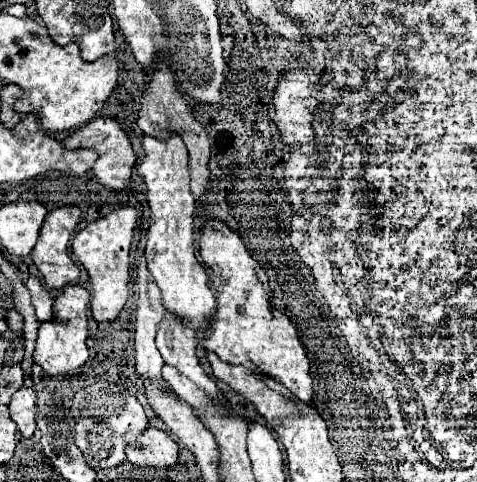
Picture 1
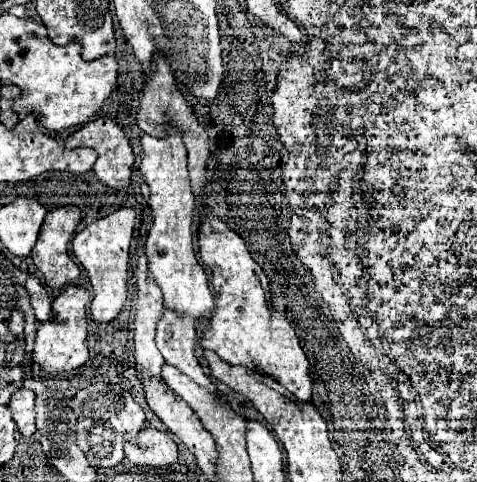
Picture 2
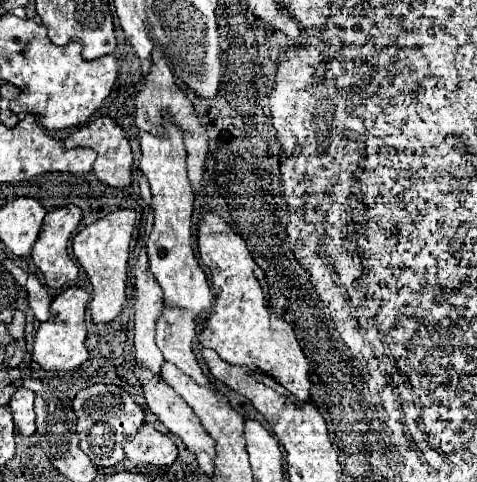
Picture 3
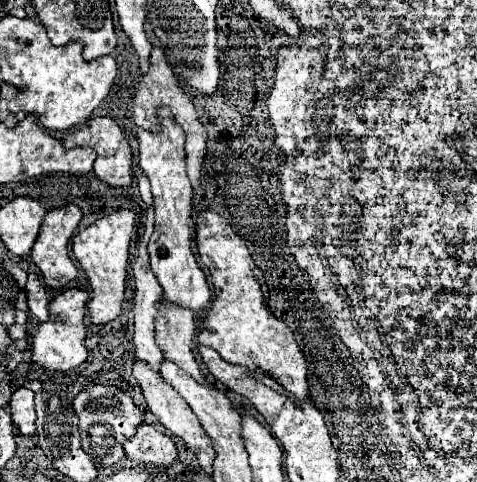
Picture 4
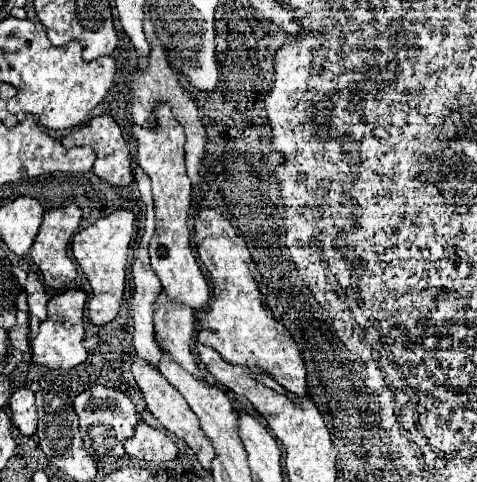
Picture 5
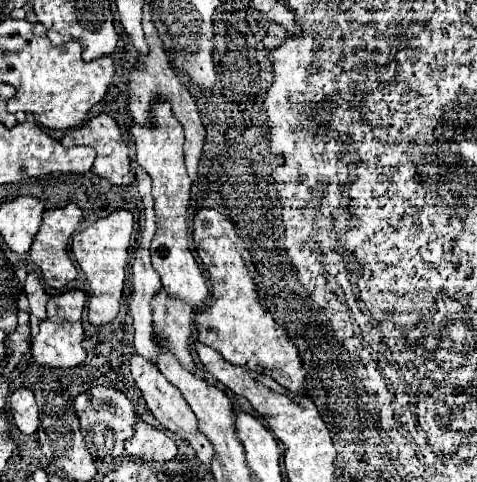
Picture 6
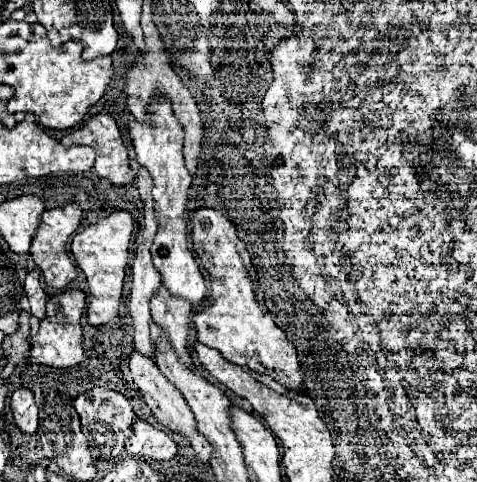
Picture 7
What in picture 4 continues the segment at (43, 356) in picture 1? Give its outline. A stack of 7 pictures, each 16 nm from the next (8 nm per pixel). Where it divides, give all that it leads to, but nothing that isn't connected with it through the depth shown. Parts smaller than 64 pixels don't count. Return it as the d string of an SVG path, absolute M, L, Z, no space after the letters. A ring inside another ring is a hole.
M68 288L62 294L58 294L50 302L50 318L40 324L34 344L32 344L32 360L40 364L46 370L72 370L86 362L88 350L84 346L86 338L86 324L84 324L84 312L88 304L88 292L82 288ZM50 328L50 330L46 330ZM82 348L82 350L78 350Z

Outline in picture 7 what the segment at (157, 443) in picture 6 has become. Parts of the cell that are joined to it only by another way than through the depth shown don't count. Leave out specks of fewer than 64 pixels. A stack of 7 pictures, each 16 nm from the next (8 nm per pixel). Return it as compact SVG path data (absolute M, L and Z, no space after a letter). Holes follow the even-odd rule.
M136 420L132 430L134 436L126 440L126 452L132 458L162 462L176 456L176 442L164 430L158 430L144 420Z

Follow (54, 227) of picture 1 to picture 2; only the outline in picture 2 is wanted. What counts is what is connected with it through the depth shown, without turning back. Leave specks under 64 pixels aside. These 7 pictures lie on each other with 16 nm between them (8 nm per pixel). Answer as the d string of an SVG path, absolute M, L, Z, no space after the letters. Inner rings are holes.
M74 205L54 208L44 218L38 242L32 248L32 260L34 260L36 268L44 274L44 282L46 282L48 288L64 288L66 284L70 284L72 280L76 280L78 274L80 274L78 266L68 256L68 242L70 242L74 230L76 230L80 218L82 218L82 212L80 212L80 208Z

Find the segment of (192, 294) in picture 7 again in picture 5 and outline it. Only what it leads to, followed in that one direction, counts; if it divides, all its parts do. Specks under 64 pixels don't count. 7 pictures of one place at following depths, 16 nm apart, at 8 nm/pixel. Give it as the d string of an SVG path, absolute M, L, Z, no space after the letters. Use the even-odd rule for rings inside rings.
M158 106L156 110L158 110L156 118L160 124L158 130L146 130L140 126L132 128L138 140L138 166L152 180L152 196L156 210L156 230L148 246L152 270L156 272L166 298L190 306L198 314L204 308L208 308L210 288L190 248L192 186L190 178L186 176L186 164L184 164L184 130L180 128L180 124L174 120L172 112L166 106Z

